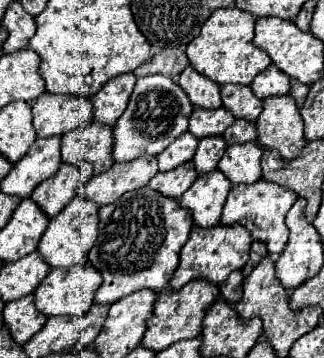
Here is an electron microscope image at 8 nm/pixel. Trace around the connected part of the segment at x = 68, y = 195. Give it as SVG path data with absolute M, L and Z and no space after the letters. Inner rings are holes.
M61 163L59 171L53 177L41 181L35 187L31 199L47 213L47 217L55 217L77 195L77 189L91 175L93 175L91 163L83 163L83 165Z

